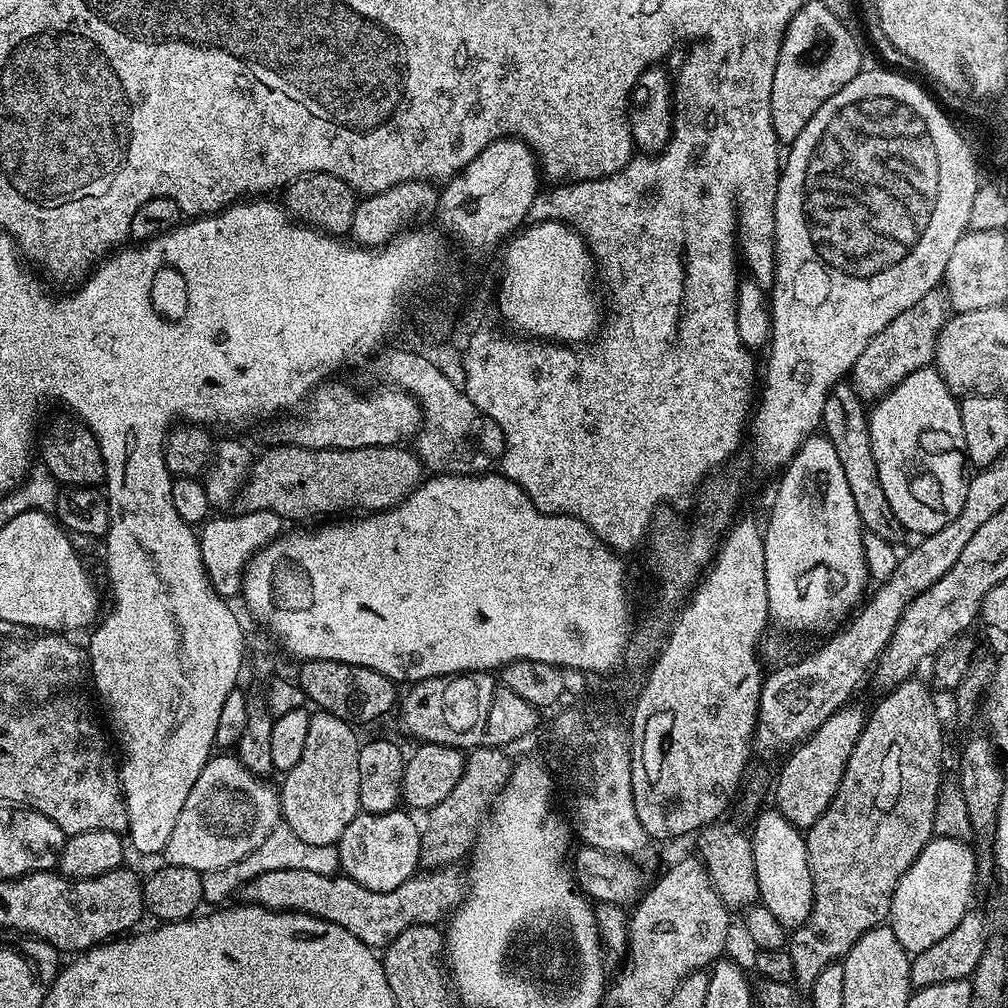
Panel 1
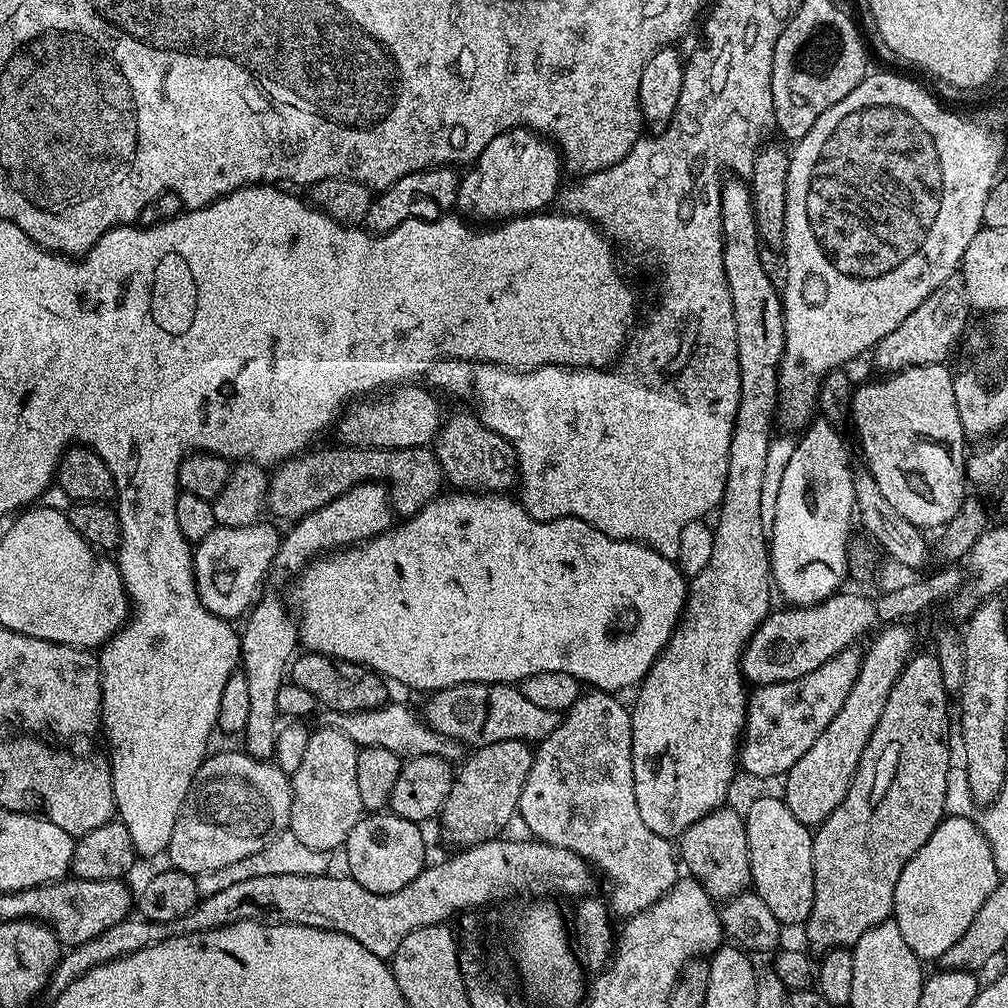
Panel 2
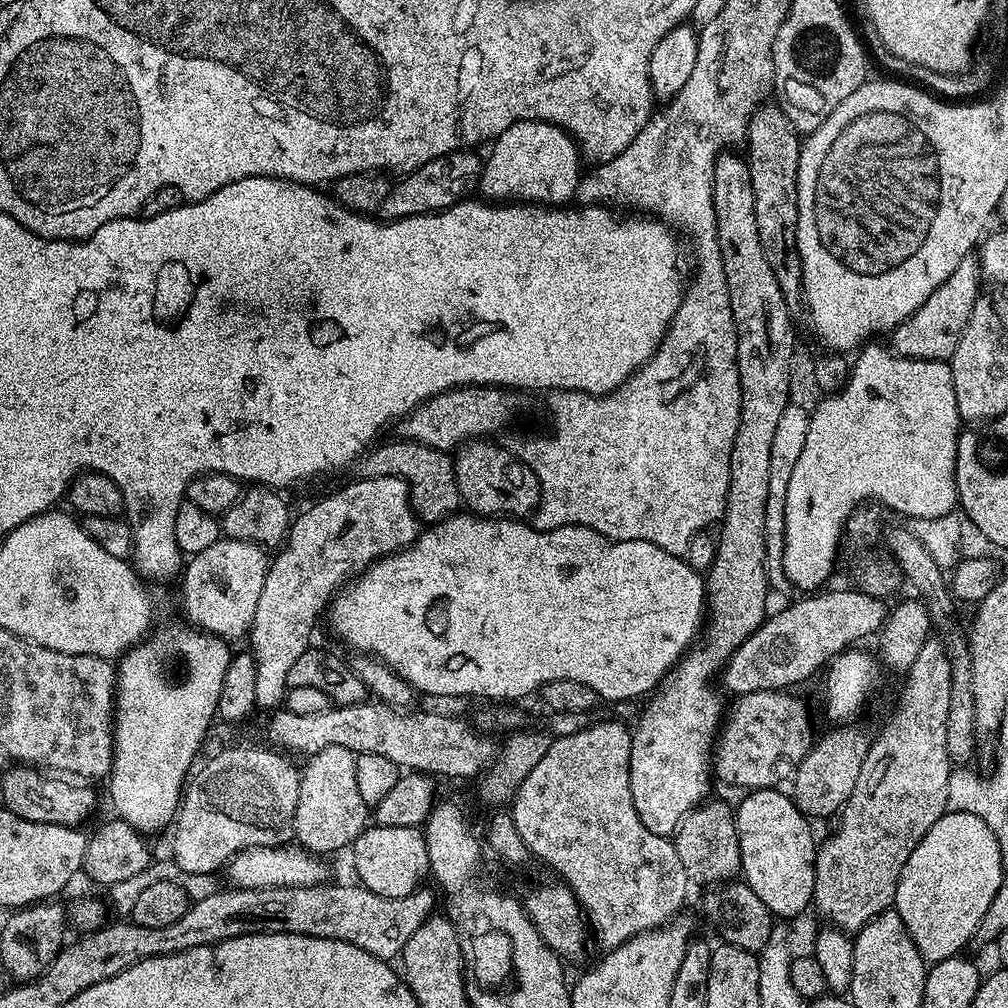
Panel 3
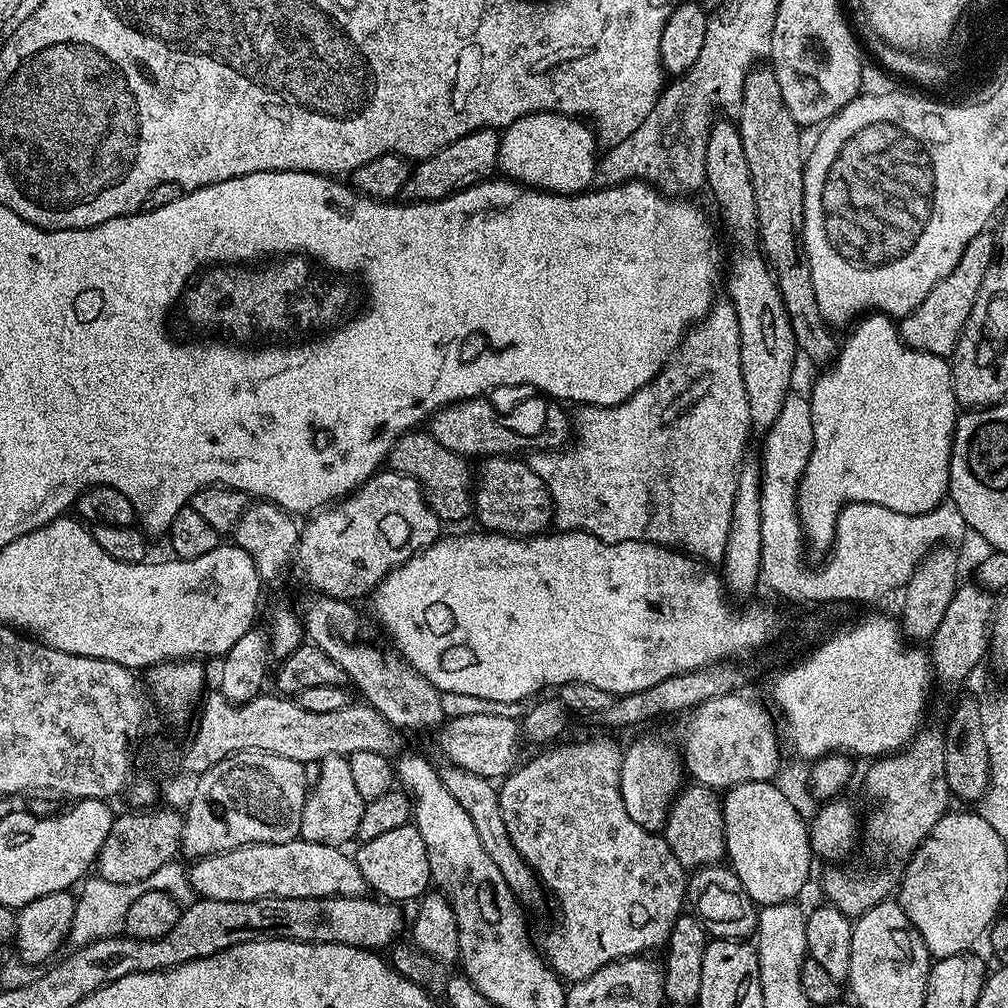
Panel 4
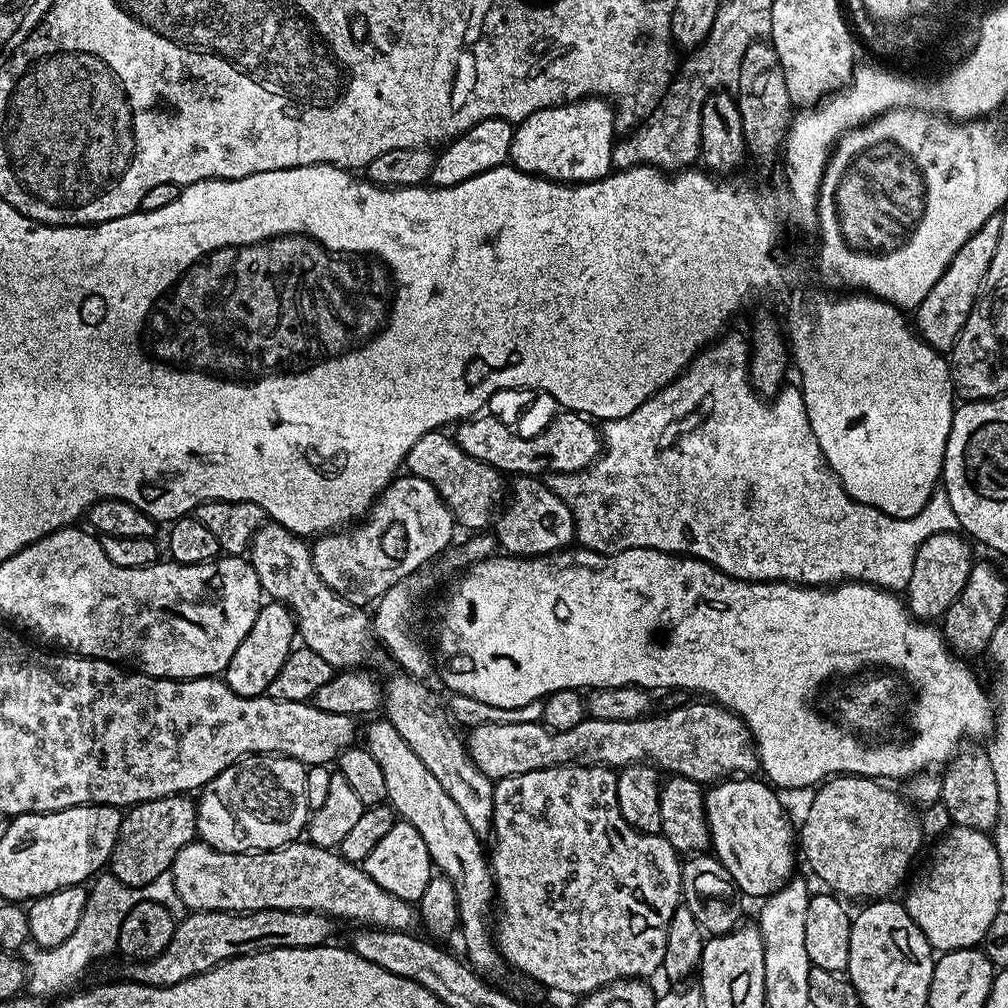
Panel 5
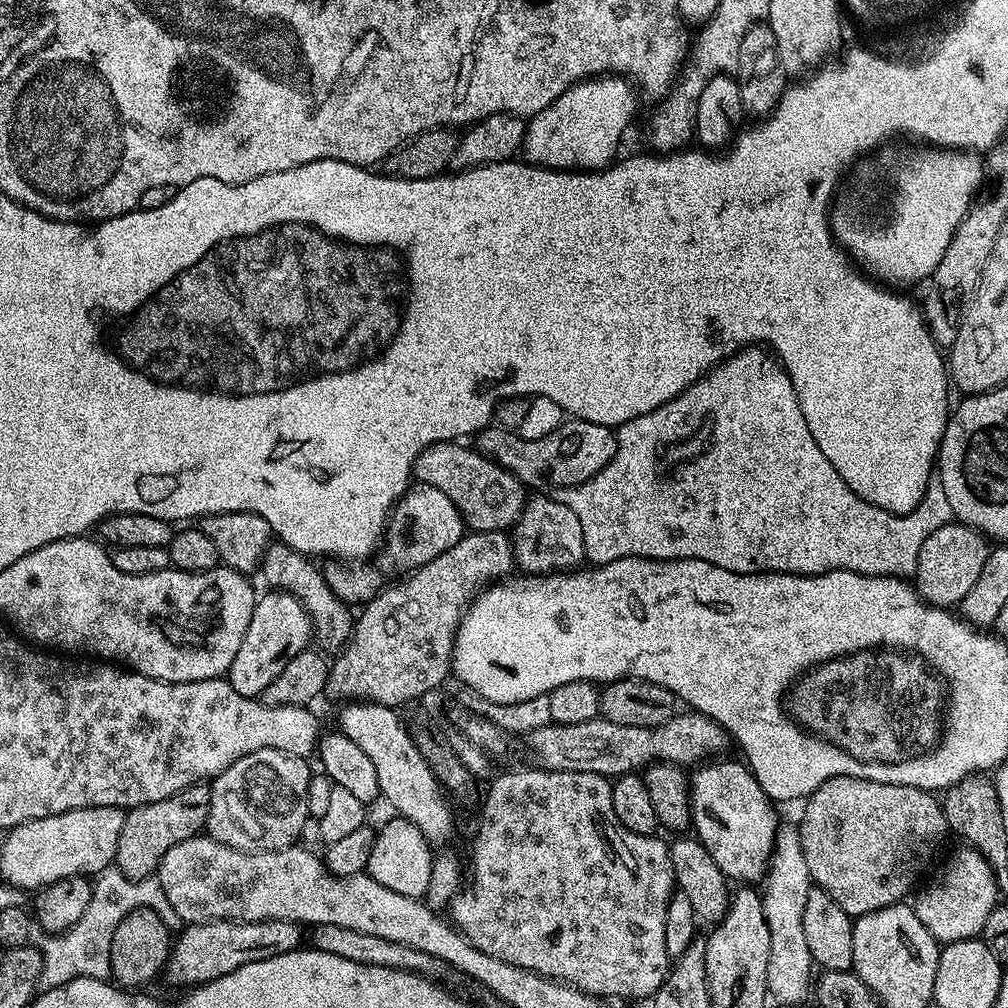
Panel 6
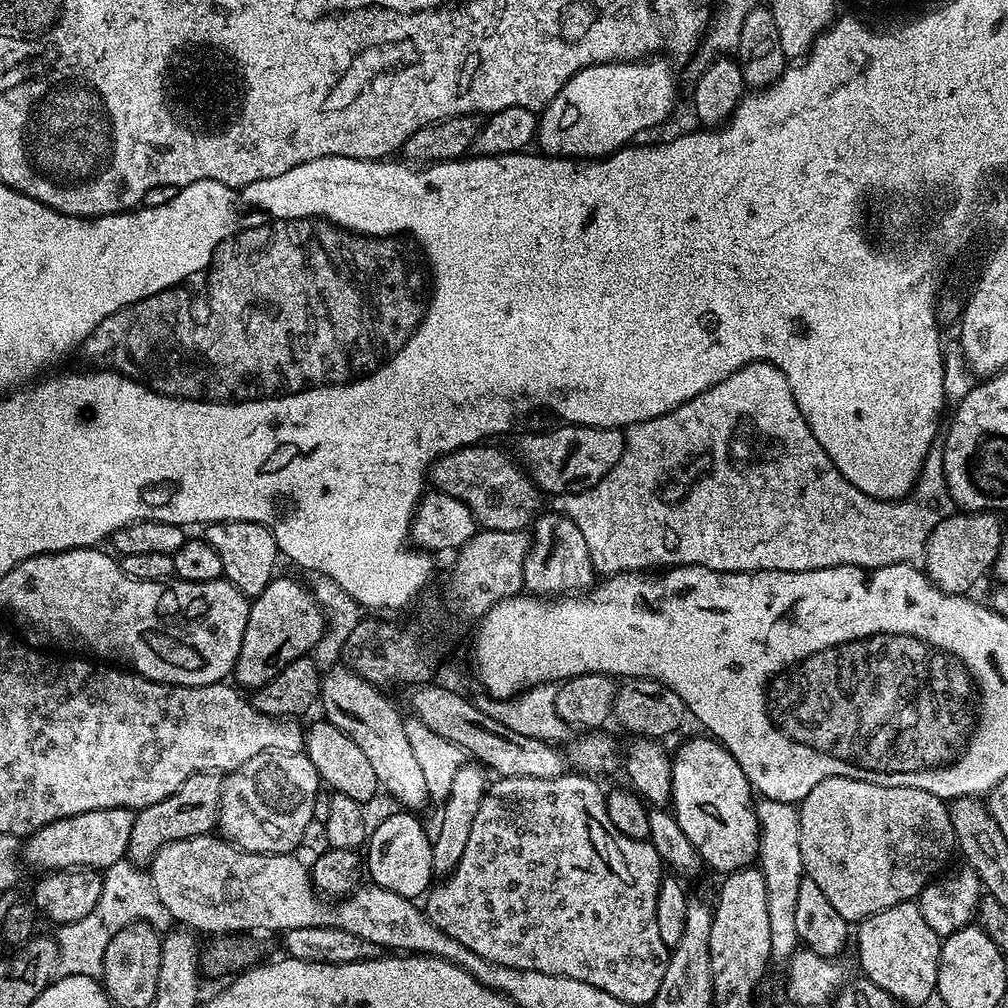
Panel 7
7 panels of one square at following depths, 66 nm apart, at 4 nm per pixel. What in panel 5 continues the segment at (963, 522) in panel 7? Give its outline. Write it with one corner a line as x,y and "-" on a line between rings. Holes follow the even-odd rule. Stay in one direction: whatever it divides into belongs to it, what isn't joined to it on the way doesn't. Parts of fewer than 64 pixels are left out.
956,532
934,534
926,538
922,546
918,546
918,554
914,558
914,571
910,573
910,582
906,589
908,610
917,620
939,621
944,611
954,602
954,598
962,594
962,586
966,586
966,578
970,578
970,570
974,563
971,547
973,548
973,545

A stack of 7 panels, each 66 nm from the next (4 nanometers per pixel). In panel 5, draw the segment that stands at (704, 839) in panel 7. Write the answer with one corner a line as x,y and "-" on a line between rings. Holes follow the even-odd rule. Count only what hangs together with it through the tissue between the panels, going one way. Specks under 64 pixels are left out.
729,778
709,787
704,793
704,809
708,819
708,829
712,835
711,851
726,871
736,887
745,897
763,898
772,896
789,880
793,879
798,864
798,848
794,843
794,824
788,821
788,812
779,800
777,789
771,783
757,778

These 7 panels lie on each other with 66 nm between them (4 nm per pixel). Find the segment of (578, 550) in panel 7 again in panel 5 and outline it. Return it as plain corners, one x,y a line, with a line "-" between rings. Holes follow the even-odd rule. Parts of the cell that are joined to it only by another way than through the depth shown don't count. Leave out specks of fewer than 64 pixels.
516,476
513,481
510,484
512,504
505,503
494,520
497,545
509,556
549,556
569,547
576,540
576,523
566,502
551,492
543,479

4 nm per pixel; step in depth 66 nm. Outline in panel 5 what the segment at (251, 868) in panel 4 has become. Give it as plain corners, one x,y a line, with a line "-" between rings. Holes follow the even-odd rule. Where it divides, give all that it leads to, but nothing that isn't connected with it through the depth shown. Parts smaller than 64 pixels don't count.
193,842
174,858
172,881
178,898
182,898
188,912
257,912
258,910
298,910
324,912
333,918
357,920
357,925
371,926
390,932
402,932
413,927
414,908
402,898
394,898
374,878
364,872
360,864
351,864
339,851
311,842
293,842
272,852
219,852
203,842

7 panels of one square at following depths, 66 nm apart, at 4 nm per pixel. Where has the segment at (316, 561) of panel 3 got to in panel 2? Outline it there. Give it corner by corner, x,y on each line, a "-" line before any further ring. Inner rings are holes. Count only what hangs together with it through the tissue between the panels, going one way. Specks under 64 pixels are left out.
379,482
359,484
346,490
346,494
334,498
334,502
295,521
289,527
292,529
288,533
286,531
283,533
280,549
272,567
277,573
280,571
299,574
309,562
339,549
363,544
373,536
381,536
383,532
393,527
393,524
394,509
387,487
-
276,596
257,599
240,632
240,664
250,693
250,715
242,733
242,748
255,760
271,761
275,757
276,733
282,720
278,710
278,690
282,690
298,652
298,624
286,604
285,608

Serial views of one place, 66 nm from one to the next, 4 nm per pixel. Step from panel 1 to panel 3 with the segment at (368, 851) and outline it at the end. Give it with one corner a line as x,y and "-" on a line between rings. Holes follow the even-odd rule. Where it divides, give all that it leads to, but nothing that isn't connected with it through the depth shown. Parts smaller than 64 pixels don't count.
373,823
364,829
364,833
350,845
352,852
352,864
356,867
355,879
363,887
368,888
374,894
382,898
406,898
406,894
416,891
429,879
428,851
424,834
420,828
407,828
406,826
382,826

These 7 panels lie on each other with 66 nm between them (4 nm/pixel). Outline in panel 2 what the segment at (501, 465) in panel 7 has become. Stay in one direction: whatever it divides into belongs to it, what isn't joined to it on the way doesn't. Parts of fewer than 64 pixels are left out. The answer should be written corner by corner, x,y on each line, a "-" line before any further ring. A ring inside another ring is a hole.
335,446
321,452
308,450
284,461
271,473
268,481
269,513
287,522
301,520
306,514
334,502
346,490
359,484
379,482
388,489
395,515
400,518
417,516
427,504
441,495
446,481
435,451
422,448
354,448

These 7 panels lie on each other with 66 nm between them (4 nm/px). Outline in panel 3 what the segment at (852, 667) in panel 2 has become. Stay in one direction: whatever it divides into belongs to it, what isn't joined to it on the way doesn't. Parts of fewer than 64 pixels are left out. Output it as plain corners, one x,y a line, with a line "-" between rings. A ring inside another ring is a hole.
788,690
755,692
733,699
733,704
730,704
723,717
710,761
715,779
717,776
724,784
733,784
736,788
744,788
743,790
755,790
783,785
783,780
787,781
795,773
802,758
812,749
814,735
812,736
812,716
808,713
807,706
792,694

